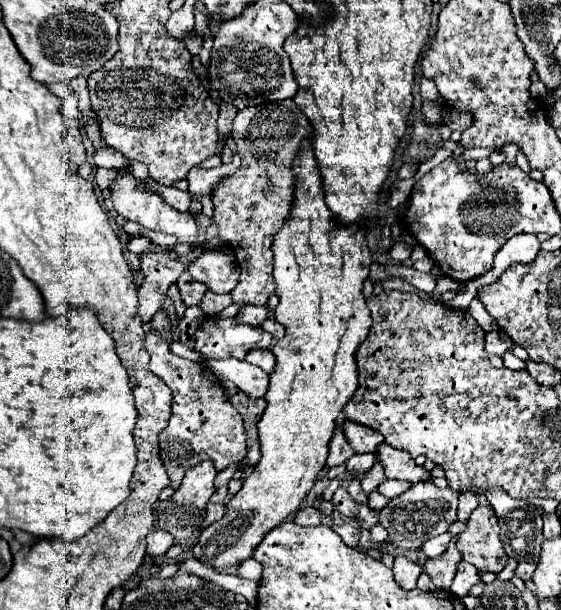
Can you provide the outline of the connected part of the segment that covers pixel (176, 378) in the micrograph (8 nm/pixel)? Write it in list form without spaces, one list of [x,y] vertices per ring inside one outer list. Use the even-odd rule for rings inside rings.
[[[149,333],[145,349],[151,357],[149,369],[171,389],[171,419],[159,433],[159,455],[165,471],[171,479],[171,487],[177,489],[185,471],[201,461],[211,459],[215,469],[221,471],[227,465],[245,459],[245,429],[243,419],[225,397],[219,379],[203,363],[185,361],[169,351],[169,343],[159,333]]]

